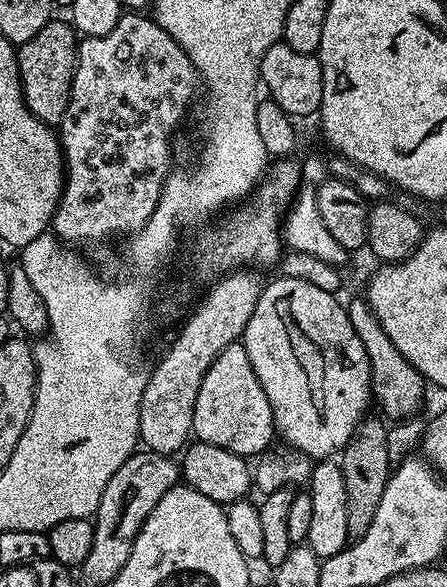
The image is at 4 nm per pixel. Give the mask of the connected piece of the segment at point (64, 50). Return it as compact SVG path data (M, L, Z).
M48 21L42 32L37 32L35 36L30 36L30 40L19 43L16 52L26 104L34 117L53 128L59 127L68 107L78 45L78 35L71 25L67 21L56 21Z

